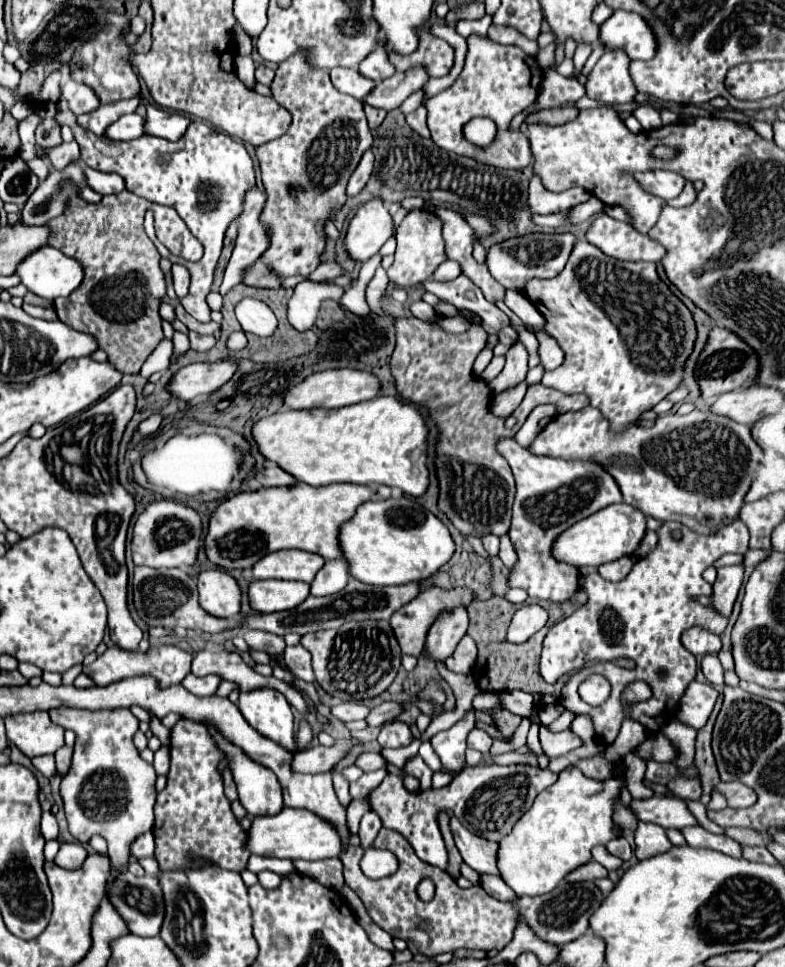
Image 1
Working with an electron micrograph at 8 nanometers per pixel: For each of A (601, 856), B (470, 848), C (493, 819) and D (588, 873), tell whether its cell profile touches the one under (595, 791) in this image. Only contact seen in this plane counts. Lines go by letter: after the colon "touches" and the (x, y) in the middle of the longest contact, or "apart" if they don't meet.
A: touches (595, 846)
B: touches (495, 859)
C: touches (529, 808)
D: touches (576, 868)

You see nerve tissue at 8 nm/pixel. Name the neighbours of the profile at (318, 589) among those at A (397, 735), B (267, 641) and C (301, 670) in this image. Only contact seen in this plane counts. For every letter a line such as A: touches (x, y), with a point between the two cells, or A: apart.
A: apart
B: apart
C: apart

